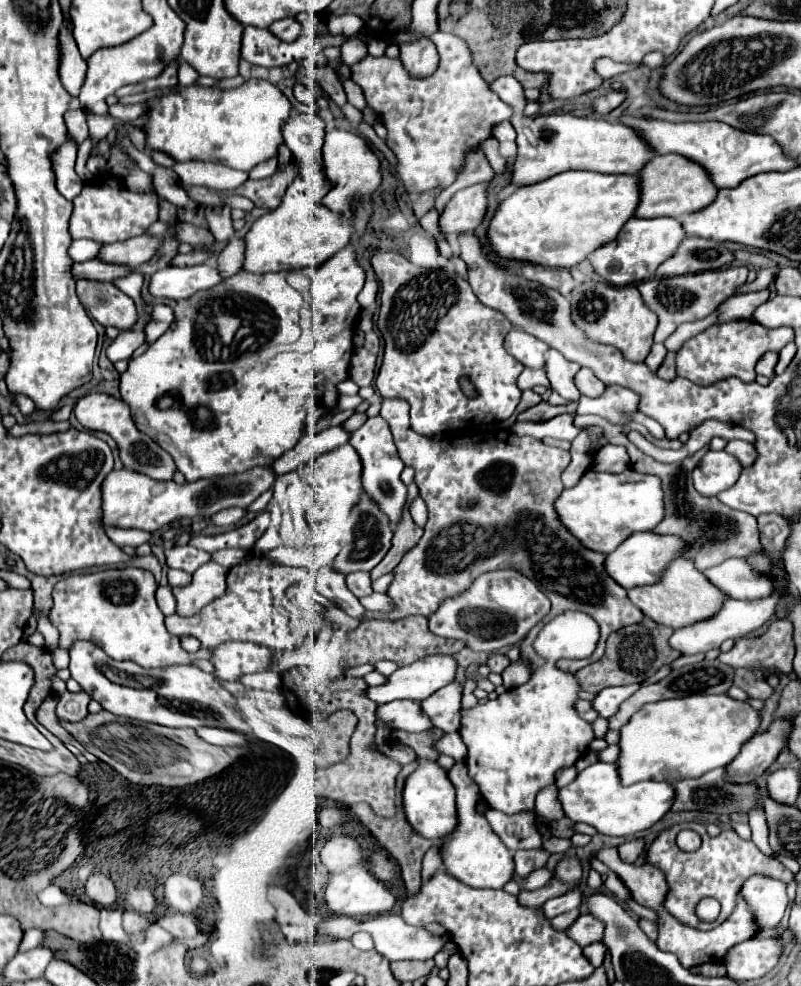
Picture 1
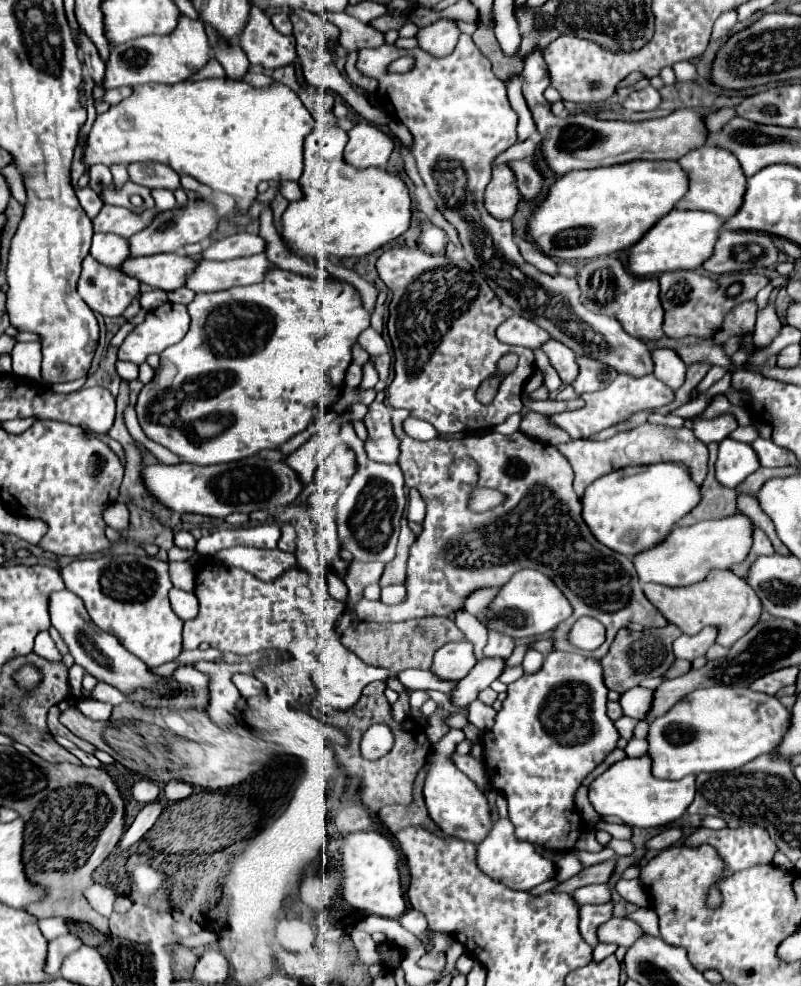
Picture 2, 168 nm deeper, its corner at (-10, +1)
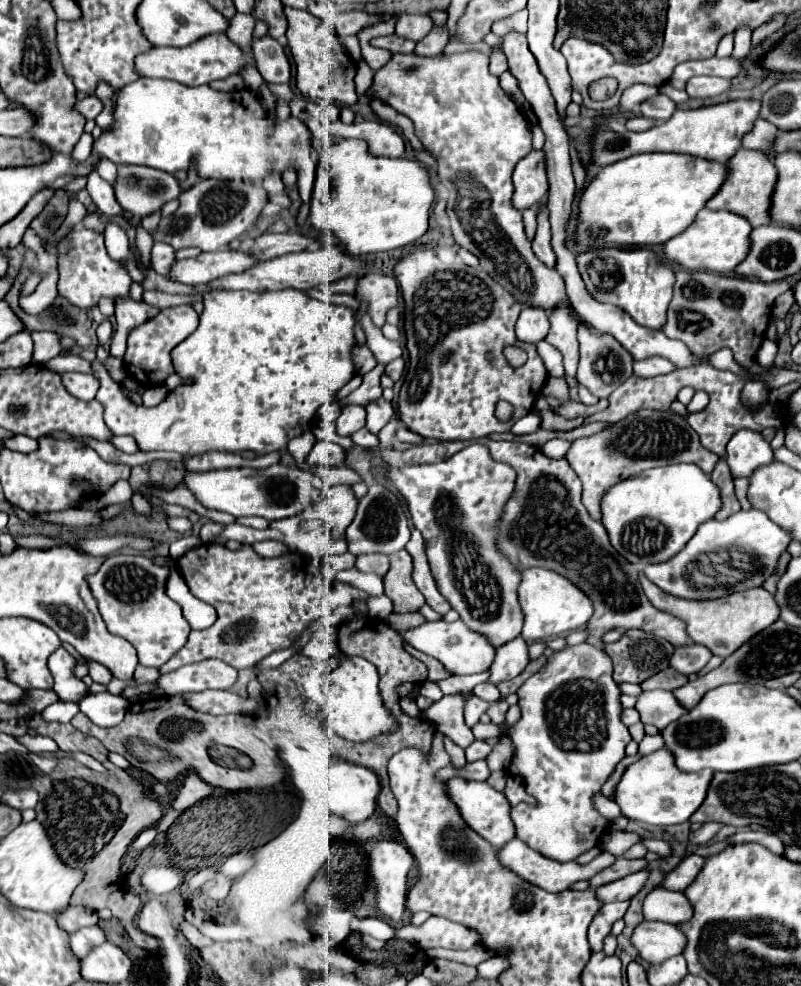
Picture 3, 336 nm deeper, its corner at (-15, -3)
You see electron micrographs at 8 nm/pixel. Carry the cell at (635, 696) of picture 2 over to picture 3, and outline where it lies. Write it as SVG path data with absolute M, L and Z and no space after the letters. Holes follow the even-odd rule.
M666 690L642 692L636 702L636 710L640 712L642 724L654 724L658 730L664 730L670 722L686 714L686 710L676 702L672 692Z

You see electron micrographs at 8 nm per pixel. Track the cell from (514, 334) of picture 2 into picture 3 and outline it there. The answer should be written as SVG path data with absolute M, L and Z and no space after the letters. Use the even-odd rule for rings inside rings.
M524 308L516 322L516 338L520 342L536 344L546 338L550 330L548 312L542 308Z

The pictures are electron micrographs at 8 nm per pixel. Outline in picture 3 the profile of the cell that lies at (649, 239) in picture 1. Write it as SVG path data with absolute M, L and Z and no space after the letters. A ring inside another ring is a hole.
M700 210L692 226L682 234L670 238L664 244L666 262L680 264L686 270L712 270L718 274L730 274L736 264L740 264L750 248L750 224L742 216L726 210Z

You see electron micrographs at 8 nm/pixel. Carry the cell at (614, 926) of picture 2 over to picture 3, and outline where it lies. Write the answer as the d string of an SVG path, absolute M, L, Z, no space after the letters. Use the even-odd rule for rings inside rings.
M648 920L640 922L634 928L630 942L646 962L662 962L670 956L682 954L686 946L684 934L674 924Z

